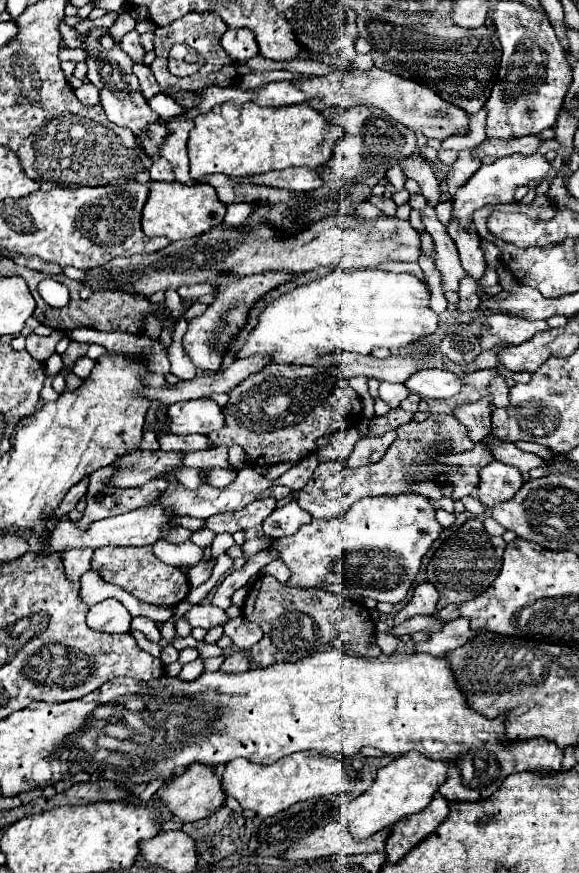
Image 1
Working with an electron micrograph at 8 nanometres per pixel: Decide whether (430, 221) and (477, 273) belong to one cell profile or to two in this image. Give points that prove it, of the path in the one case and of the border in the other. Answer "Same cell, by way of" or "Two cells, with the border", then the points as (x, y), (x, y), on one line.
Two cells, with the border (446, 224), (447, 231), (457, 246), (461, 265), (468, 276)

